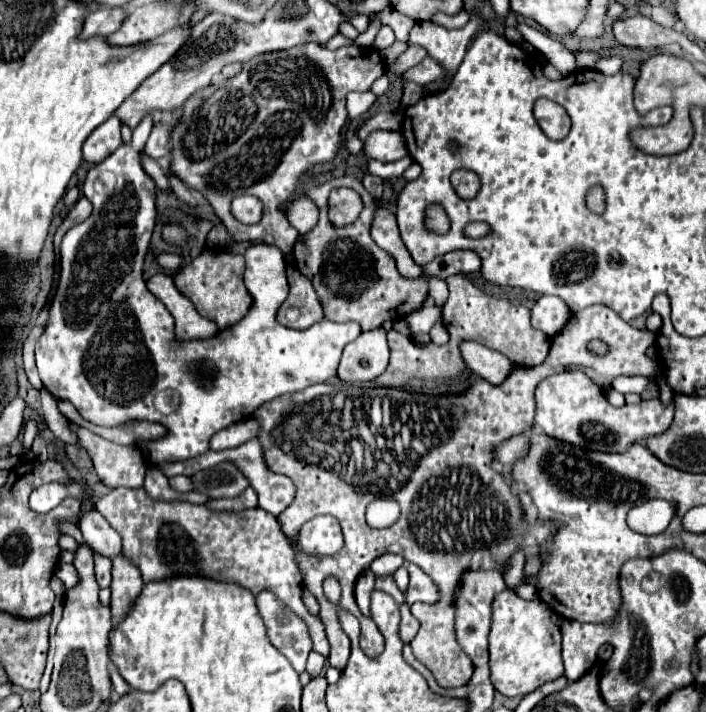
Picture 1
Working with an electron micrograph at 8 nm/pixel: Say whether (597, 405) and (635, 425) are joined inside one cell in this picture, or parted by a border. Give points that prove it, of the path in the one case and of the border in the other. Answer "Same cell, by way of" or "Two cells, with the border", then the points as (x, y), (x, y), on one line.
Same cell, by way of (605, 419)

